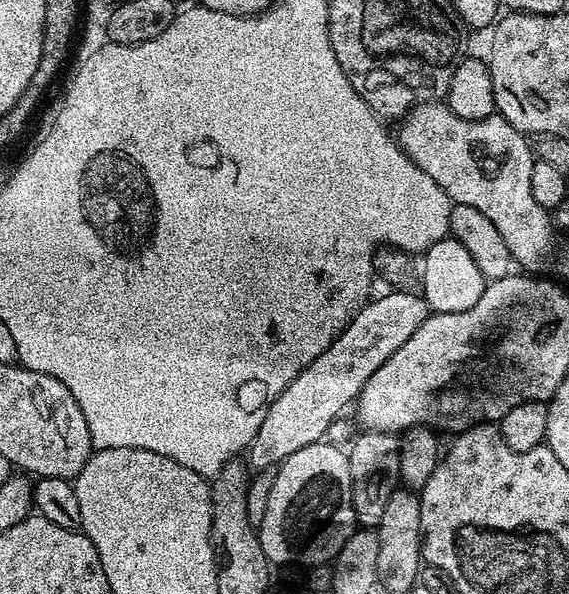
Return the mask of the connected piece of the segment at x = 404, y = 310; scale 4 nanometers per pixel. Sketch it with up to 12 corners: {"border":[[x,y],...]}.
{"border":[[448,235],[421,296],[360,305],[273,399],[249,446],[274,470],[342,409],[431,313],[469,311],[488,280]]}

